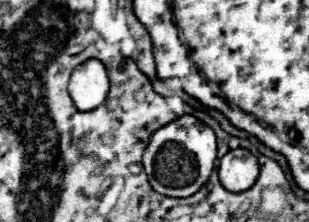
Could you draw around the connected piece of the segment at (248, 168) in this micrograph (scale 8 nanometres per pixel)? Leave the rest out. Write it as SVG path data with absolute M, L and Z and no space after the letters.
M229 150L219 162L219 180L229 192L243 192L249 190L259 176L259 162L257 158L245 150Z

